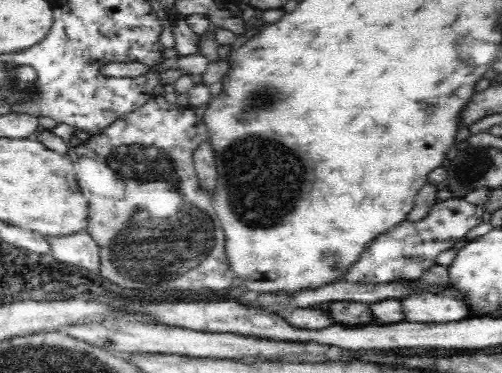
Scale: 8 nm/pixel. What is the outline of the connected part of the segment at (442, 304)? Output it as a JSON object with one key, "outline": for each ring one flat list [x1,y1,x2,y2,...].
{"outline":[[413,295,401,301,405,319,419,323,453,323,471,315,463,301,449,295]]}

